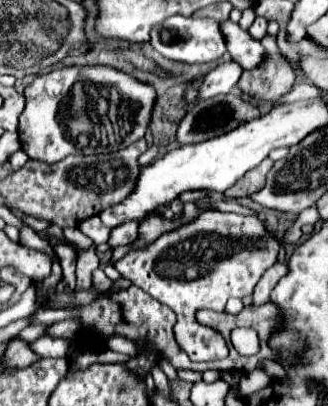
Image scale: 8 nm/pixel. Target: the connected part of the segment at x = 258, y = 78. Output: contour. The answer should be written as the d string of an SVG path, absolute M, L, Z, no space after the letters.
M265 35L261 43L269 51L269 57L257 69L244 70L241 79L237 81L237 89L249 91L249 95L253 95L255 99L275 103L281 95L287 95L293 89L295 75L279 53L275 37Z

